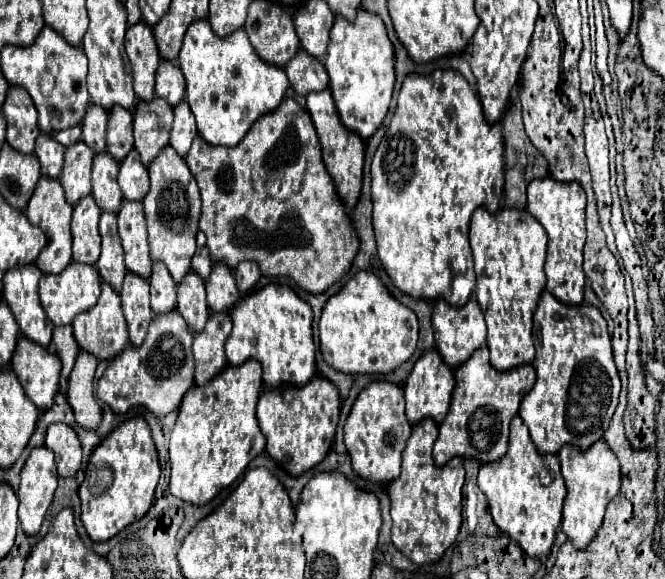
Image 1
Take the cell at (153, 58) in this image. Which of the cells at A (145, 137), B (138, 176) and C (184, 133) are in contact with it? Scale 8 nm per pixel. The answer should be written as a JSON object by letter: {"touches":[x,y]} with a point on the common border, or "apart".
{"A":{"touches":[147,101]},"B":"apart","C":"apart"}

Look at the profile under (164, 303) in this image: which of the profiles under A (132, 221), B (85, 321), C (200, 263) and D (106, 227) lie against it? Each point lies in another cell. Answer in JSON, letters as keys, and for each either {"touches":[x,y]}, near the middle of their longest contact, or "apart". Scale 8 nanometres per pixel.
{"A":{"touches":[151,270]},"B":"apart","C":"apart","D":"apart"}

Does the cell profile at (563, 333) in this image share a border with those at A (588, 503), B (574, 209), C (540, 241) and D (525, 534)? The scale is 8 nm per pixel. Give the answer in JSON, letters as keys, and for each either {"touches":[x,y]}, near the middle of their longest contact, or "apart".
{"A":{"touches":[577,447]},"B":{"touches":[559,299]},"C":{"touches":[532,326]},"D":{"touches":[533,441]}}

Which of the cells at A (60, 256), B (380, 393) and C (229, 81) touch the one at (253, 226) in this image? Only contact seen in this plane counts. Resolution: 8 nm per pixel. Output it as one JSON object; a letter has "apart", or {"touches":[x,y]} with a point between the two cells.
{"A":"apart","B":"apart","C":{"touches":[244,135]}}

